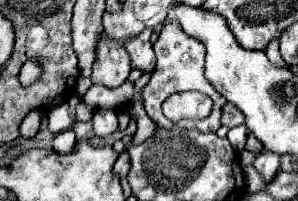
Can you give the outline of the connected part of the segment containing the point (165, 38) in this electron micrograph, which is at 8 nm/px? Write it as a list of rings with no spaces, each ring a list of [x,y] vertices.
[[[166,23],[160,31],[158,41],[154,43],[154,53],[156,53],[156,69],[148,81],[148,85],[142,89],[142,101],[144,101],[144,109],[148,113],[148,117],[164,129],[172,129],[174,125],[162,115],[160,105],[162,101],[176,93],[178,87],[186,87],[186,89],[194,89],[194,91],[202,91],[208,93],[208,97],[214,101],[212,113],[204,119],[204,121],[192,121],[192,123],[176,123],[180,129],[198,129],[200,133],[216,133],[220,129],[220,115],[222,115],[222,107],[226,105],[226,99],[212,87],[212,83],[204,77],[204,47],[202,43],[198,43],[196,39],[184,35],[184,31],[180,31],[180,27],[176,23]]]

